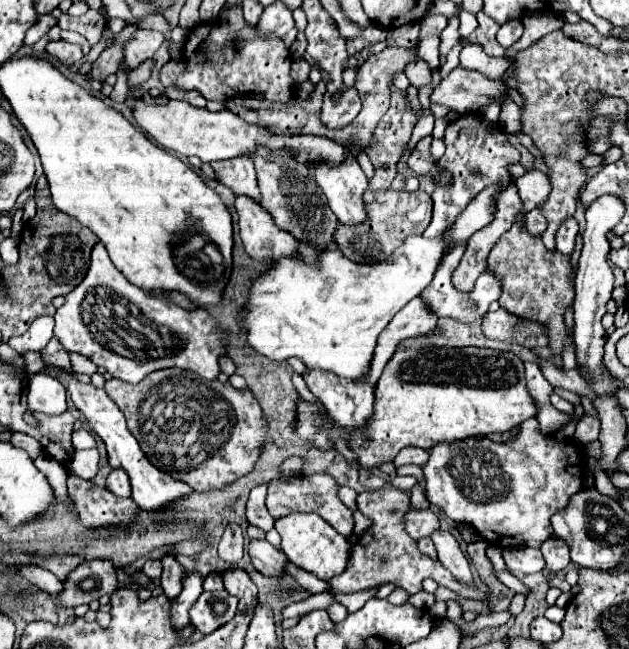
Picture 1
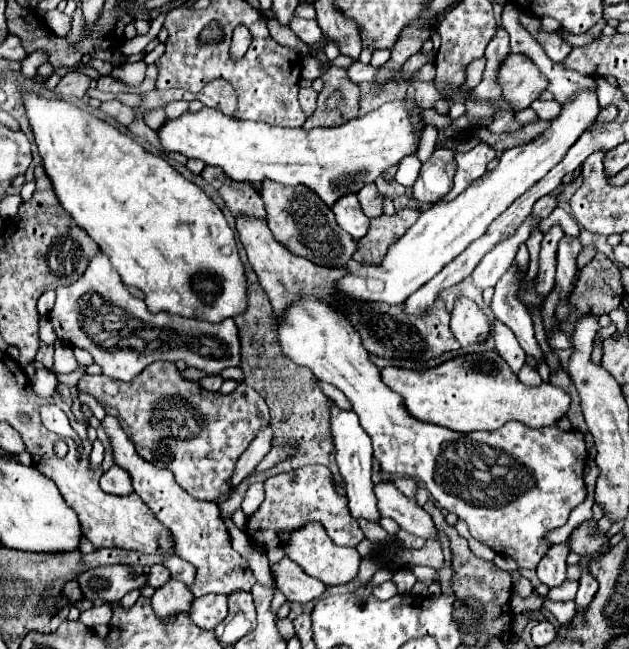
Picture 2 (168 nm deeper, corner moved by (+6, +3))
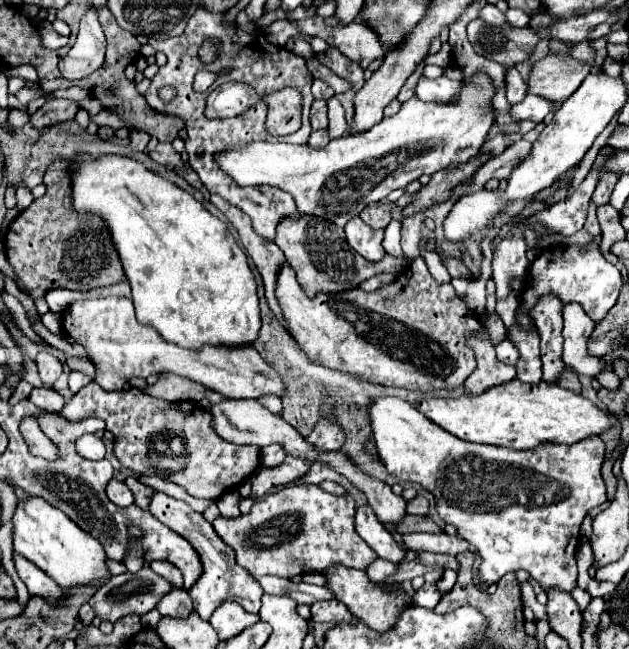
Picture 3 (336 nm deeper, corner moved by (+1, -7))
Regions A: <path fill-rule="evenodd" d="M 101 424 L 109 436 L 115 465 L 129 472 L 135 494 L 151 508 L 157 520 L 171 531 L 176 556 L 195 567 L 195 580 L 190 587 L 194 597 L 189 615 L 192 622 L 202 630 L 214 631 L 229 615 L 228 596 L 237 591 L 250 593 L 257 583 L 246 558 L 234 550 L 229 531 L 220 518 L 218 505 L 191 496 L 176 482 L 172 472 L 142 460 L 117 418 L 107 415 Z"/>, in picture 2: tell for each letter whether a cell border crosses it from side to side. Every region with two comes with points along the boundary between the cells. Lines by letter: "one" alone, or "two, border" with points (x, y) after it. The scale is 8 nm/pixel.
A: two, border (227, 596), (222, 593), (206, 593), (194, 598)

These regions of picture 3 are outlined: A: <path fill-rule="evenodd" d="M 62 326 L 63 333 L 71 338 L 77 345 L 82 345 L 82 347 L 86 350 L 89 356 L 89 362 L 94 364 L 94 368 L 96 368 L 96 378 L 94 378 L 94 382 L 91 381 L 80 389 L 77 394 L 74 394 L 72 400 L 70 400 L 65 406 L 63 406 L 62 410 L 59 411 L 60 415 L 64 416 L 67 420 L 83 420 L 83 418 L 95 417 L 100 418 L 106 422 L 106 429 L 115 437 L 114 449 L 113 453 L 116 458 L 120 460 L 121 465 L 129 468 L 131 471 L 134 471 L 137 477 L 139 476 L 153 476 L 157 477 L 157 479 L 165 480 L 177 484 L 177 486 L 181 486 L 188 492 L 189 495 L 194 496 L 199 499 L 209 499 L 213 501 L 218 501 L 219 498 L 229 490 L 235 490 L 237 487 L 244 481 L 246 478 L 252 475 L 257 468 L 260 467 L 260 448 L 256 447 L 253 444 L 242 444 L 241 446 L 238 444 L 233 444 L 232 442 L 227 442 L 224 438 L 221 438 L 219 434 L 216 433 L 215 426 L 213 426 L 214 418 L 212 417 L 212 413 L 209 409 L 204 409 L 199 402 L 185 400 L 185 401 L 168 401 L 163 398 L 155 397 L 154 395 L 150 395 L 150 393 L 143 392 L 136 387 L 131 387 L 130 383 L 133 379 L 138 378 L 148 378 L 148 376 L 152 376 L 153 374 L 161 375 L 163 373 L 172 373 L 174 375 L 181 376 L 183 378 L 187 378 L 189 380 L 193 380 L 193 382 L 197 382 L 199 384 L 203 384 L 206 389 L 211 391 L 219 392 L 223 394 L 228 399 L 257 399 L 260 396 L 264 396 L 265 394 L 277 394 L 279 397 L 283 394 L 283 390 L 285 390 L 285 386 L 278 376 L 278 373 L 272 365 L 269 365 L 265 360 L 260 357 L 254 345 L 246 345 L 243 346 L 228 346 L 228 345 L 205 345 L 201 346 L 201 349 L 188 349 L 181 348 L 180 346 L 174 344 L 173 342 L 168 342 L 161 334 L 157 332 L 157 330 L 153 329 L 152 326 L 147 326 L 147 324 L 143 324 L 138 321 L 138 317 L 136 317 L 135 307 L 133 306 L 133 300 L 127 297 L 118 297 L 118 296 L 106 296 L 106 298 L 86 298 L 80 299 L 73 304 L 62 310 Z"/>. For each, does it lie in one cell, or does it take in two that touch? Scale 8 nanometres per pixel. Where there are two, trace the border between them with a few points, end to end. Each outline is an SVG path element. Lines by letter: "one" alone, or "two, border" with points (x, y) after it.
A: two, border (94, 382), (108, 390), (124, 389), (129, 386)

